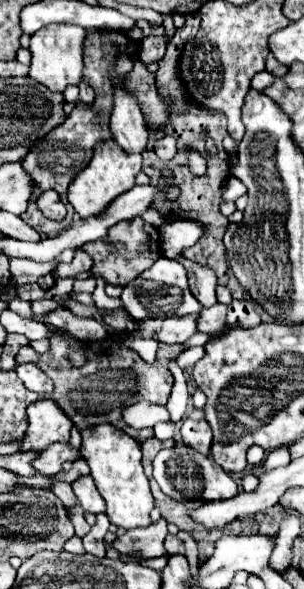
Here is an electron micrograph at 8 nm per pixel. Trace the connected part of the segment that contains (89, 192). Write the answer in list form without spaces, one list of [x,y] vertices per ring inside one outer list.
[[[112,139],[96,143],[94,155],[92,155],[90,163],[70,183],[68,201],[72,203],[72,207],[76,209],[76,213],[80,217],[90,217],[90,215],[102,213],[110,205],[110,201],[114,197],[118,197],[120,193],[124,193],[124,191],[128,191],[128,189],[134,187],[134,177],[140,173],[140,163],[142,163],[142,155],[138,155],[138,153],[126,153]]]

